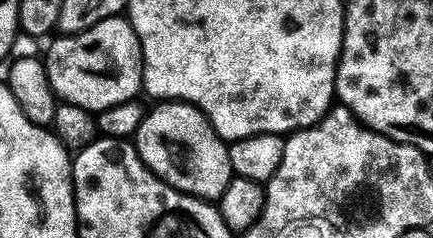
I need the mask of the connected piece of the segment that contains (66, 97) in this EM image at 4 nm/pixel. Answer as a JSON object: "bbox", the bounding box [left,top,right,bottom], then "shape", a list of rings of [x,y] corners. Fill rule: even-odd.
{"bbox":[42,17,144,112],"shape":[[[127,17],[107,18],[89,30],[57,39],[42,61],[52,91],[61,103],[99,112],[114,104],[133,101],[141,93],[144,57],[138,36]]]}

